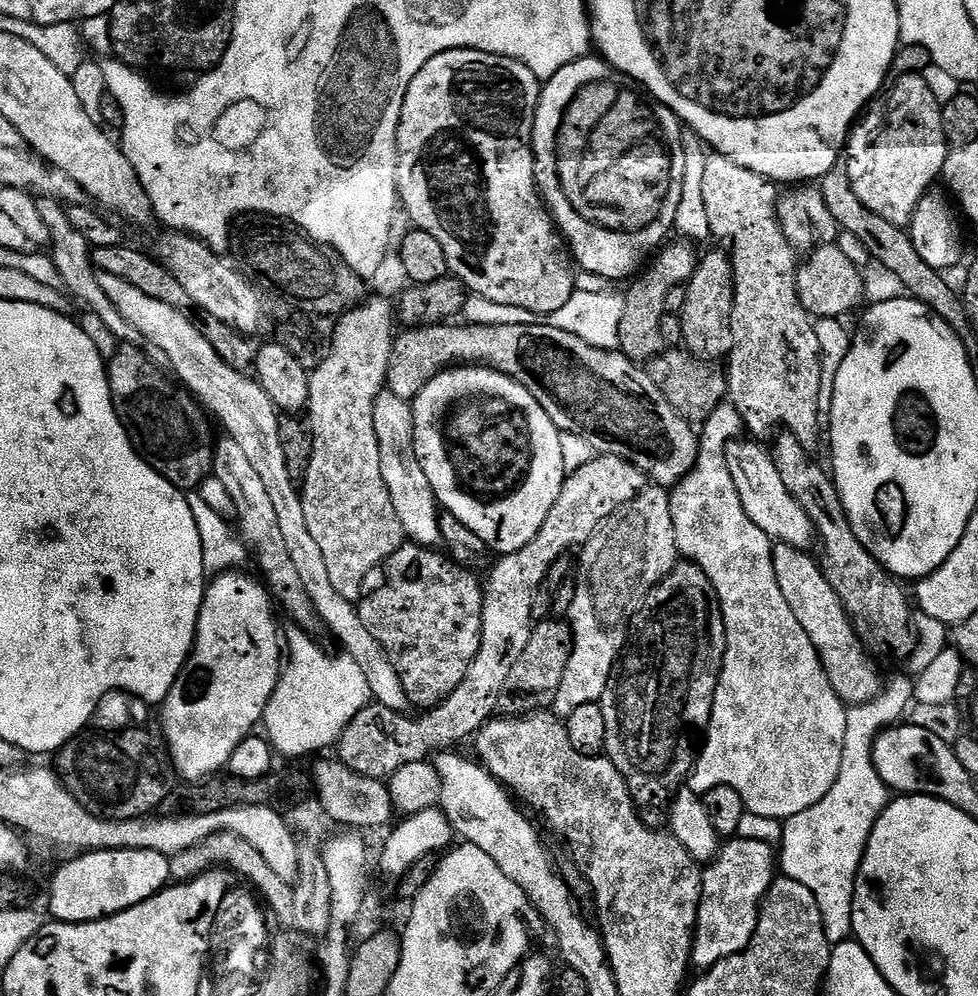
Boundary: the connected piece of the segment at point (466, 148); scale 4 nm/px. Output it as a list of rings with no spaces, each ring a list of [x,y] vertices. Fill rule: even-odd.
[[[451,48],[426,62],[422,70],[410,82],[406,90],[406,98],[402,102],[402,118],[398,122],[398,138],[396,139],[396,194],[402,205],[402,212],[409,216],[415,227],[431,234],[446,253],[448,271],[457,280],[462,281],[465,289],[473,296],[490,298],[490,302],[498,302],[502,306],[518,306],[540,318],[547,318],[554,310],[562,310],[566,302],[570,302],[572,293],[576,291],[574,260],[570,249],[552,219],[552,213],[540,196],[540,188],[536,185],[534,170],[534,154],[532,153],[532,120],[536,116],[536,107],[540,101],[542,82],[529,69],[528,65],[514,58],[506,58],[498,54],[490,54],[473,48]]]

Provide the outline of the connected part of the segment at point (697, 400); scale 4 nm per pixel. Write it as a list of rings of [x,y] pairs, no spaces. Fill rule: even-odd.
[[[662,350],[647,361],[648,379],[662,390],[662,398],[684,420],[693,426],[703,425],[714,410],[725,403],[728,395],[728,378],[719,363],[700,360],[687,350]]]

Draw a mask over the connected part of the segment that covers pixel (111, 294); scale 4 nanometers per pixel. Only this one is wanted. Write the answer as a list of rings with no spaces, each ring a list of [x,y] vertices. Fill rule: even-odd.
[[[105,272],[99,273],[98,278],[103,292],[118,308],[123,320],[130,322],[140,332],[141,339],[146,342],[148,340],[168,358],[179,378],[177,381],[200,401],[206,412],[218,422],[220,420],[229,439],[237,442],[248,456],[249,463],[253,465],[257,475],[260,475],[269,493],[270,502],[277,511],[282,539],[286,541],[286,550],[290,550],[290,558],[298,569],[298,578],[302,578],[302,586],[312,602],[312,608],[315,609],[319,621],[332,630],[337,642],[344,647],[341,648],[343,655],[354,658],[354,662],[358,662],[358,670],[366,674],[366,686],[370,686],[372,691],[371,699],[395,712],[407,713],[410,701],[402,686],[402,678],[398,678],[398,670],[390,666],[378,638],[374,638],[374,634],[370,634],[370,630],[362,626],[359,607],[353,601],[342,598],[338,590],[334,590],[334,582],[326,570],[326,558],[322,558],[322,549],[318,547],[317,540],[311,536],[310,529],[306,526],[302,494],[286,468],[286,458],[279,441],[280,414],[270,402],[269,395],[251,375],[236,371],[228,363],[222,362],[214,346],[210,345],[200,328],[188,316],[166,302],[159,302],[158,299],[143,294],[142,290],[131,286],[125,279]]]

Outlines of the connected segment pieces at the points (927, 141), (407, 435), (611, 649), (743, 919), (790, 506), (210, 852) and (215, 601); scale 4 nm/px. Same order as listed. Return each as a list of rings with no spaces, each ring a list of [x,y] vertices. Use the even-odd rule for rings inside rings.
[[[897,76],[894,83],[892,89],[889,87],[883,95],[871,101],[866,115],[851,129],[846,141],[846,167],[850,186],[854,194],[858,194],[858,202],[862,202],[866,210],[874,210],[878,218],[886,218],[886,222],[907,229],[920,199],[935,185],[932,184],[935,180],[941,179],[950,149],[942,130],[942,106],[922,76]]]
[[[381,392],[374,406],[374,434],[378,434],[382,482],[386,482],[390,502],[394,502],[394,511],[398,513],[398,522],[402,522],[405,537],[423,548],[436,548],[441,543],[441,509],[430,486],[430,478],[426,478],[426,470],[422,470],[414,450],[414,414],[411,403],[398,398],[398,394],[393,392]]]
[[[646,486],[626,506],[614,510],[608,523],[591,536],[579,549],[580,564],[574,568],[576,593],[570,606],[567,619],[572,626],[572,653],[570,662],[566,662],[566,674],[562,674],[562,686],[558,686],[554,712],[557,717],[566,718],[578,710],[578,706],[586,706],[599,702],[606,686],[616,669],[616,662],[628,643],[628,630],[632,626],[634,614],[642,606],[642,602],[674,570],[678,563],[676,551],[676,535],[674,534],[674,518],[670,518],[670,492],[659,486]]]
[[[732,838],[721,847],[716,859],[703,869],[704,885],[696,907],[696,927],[692,933],[691,963],[707,970],[739,952],[745,952],[756,923],[760,921],[760,902],[772,888],[778,860],[771,845],[763,841]]]
[[[737,438],[725,450],[726,466],[734,480],[734,490],[742,500],[742,510],[750,514],[750,522],[758,526],[773,542],[789,544],[795,548],[811,549],[817,539],[812,519],[802,510],[797,493],[790,487],[785,473],[778,470],[775,459],[759,448],[759,443],[748,438]]]
[[[233,832],[210,834],[210,838],[198,842],[198,846],[190,846],[190,850],[174,854],[170,858],[170,874],[173,881],[187,882],[204,872],[213,871],[214,866],[224,866],[220,864],[229,864],[242,879],[249,880],[253,885],[248,884],[258,893],[259,899],[264,904],[265,902],[268,903],[268,906],[266,905],[267,911],[269,913],[272,911],[285,926],[292,925],[294,922],[293,885],[286,878],[281,878],[266,863],[266,858],[262,858],[262,854],[258,854],[258,849],[255,846],[250,846],[250,842],[246,842],[246,838],[238,838],[238,834]]]
[[[244,570],[223,572],[205,587],[196,627],[196,643],[192,645],[192,652],[162,705],[162,735],[168,745],[168,754],[172,757],[172,766],[181,781],[207,780],[227,769],[230,754],[234,754],[238,742],[253,735],[263,721],[266,706],[280,680],[282,628],[280,632],[276,625],[278,608],[271,591],[255,575],[247,576],[246,573]]]

